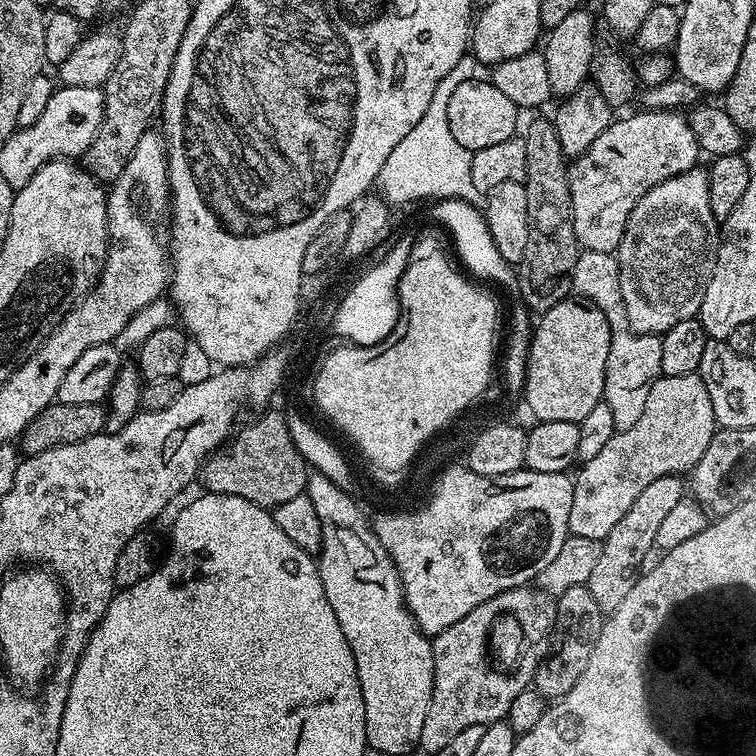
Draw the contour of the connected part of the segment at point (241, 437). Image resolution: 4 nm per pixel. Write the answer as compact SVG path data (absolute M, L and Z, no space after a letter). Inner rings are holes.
M264 410L253 424L241 427L223 446L216 449L205 460L198 473L198 484L205 493L226 494L246 498L246 502L254 502L259 508L273 509L282 506L282 502L290 502L290 498L305 495L308 487L310 469L308 463L298 454L298 446L294 446L294 438L290 438L290 430L285 413Z

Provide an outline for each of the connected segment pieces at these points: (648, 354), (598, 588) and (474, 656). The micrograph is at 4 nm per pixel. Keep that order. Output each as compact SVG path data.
M584 250L579 253L571 278L571 291L587 303L598 306L610 324L610 354L606 357L606 382L604 383L604 403L610 408L614 418L615 431L630 430L650 394L650 386L662 374L662 342L656 334L636 332L626 318L622 291L619 286L619 262L611 252Z
M667 476L658 478L658 482L650 482L650 486L644 487L642 494L634 498L634 506L630 506L630 510L622 514L618 526L614 526L614 530L610 530L610 534L604 539L602 554L599 555L587 582L594 602L598 602L600 612L611 614L618 610L618 606L622 606L622 601L630 594L630 590L634 590L634 582L642 575L648 551L656 548L658 529L662 521L670 518L679 509L676 507L679 506L684 492L686 496L686 484L682 481L680 476Z
M474 606L466 618L454 622L454 626L442 630L442 634L431 637L434 690L430 698L430 710L426 710L426 722L422 726L419 751L433 754L449 745L462 730L479 724L487 726L507 717L510 702L518 698L522 684L492 665L494 660L490 655L490 635L485 606Z

